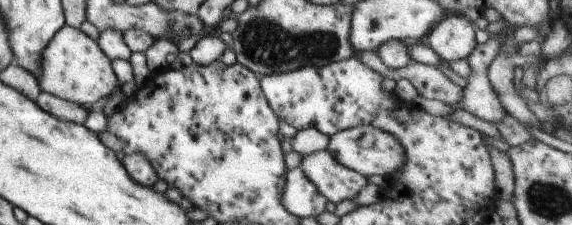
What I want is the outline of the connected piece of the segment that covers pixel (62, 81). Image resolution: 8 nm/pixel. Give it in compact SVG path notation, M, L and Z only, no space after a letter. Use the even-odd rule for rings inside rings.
M66 24L52 36L44 51L44 59L40 61L40 77L36 77L40 91L52 93L79 106L89 107L98 99L108 97L116 85L117 79L112 71L111 62L100 51L98 44L78 28ZM44 75L48 85L44 85Z

